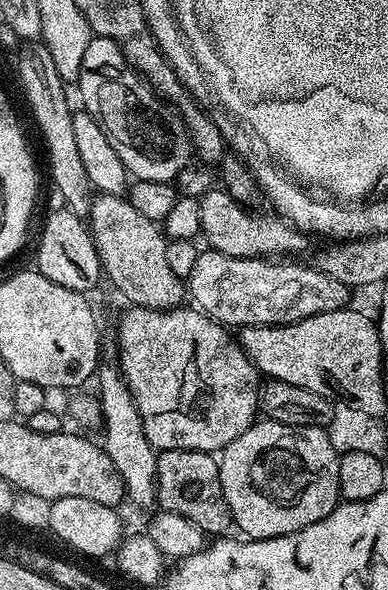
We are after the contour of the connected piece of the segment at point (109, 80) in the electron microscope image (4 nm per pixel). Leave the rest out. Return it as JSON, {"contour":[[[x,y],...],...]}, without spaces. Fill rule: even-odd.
{"contour":[[[93,37],[90,44],[86,44],[86,53],[82,55],[82,68],[80,69],[80,98],[83,109],[106,132],[106,140],[114,152],[118,152],[118,160],[122,160],[133,179],[142,181],[171,183],[182,172],[182,168],[189,165],[194,158],[192,137],[184,122],[176,113],[175,106],[159,97],[155,90],[133,70],[132,65],[124,58],[120,46],[109,38]]]}

